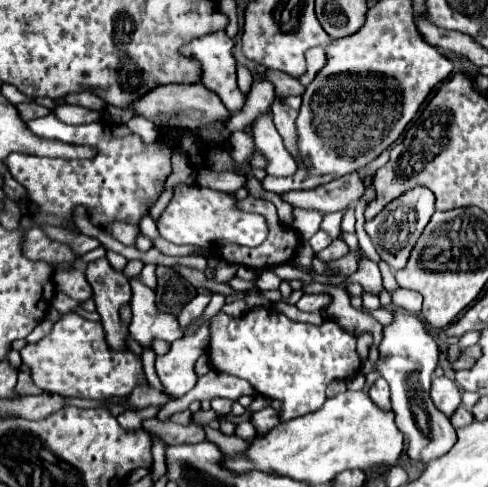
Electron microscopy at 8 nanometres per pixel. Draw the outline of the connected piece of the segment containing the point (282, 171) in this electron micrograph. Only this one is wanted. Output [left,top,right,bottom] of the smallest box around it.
[252,112,296,176]

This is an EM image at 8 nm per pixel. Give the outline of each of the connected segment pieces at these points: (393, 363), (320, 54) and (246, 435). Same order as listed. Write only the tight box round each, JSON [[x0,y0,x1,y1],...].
[[360,312,456,462],[300,48,326,86],[234,420,256,440]]

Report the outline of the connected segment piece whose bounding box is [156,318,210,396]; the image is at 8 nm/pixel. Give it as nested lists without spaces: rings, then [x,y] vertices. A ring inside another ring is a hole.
[[[210,318],[200,324],[192,336],[184,336],[172,342],[172,348],[164,356],[156,356],[156,372],[164,388],[174,396],[184,396],[196,386],[194,374],[196,360],[208,350],[210,342]]]

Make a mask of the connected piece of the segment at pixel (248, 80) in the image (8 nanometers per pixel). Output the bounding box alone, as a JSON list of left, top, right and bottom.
[238,66,252,94]

